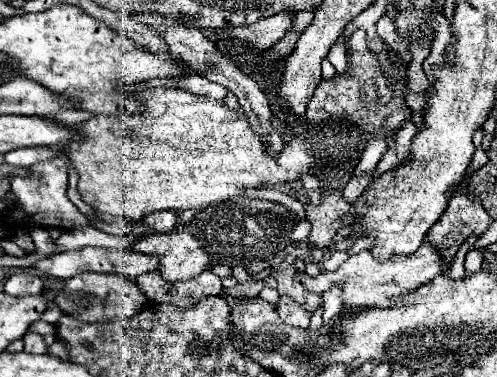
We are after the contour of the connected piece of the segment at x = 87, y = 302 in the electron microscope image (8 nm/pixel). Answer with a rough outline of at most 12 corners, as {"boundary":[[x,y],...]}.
{"boundary":[[82,272],[54,298],[82,322],[130,318],[148,306],[120,274]]}

